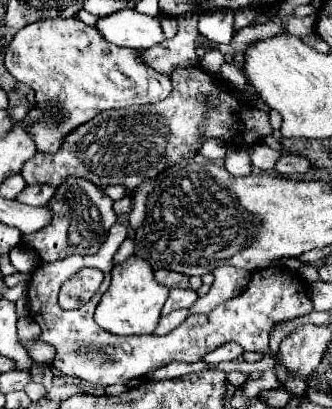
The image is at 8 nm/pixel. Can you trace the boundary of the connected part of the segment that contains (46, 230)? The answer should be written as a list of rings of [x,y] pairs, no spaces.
[[[69,179],[69,183],[57,187],[57,195],[49,201],[47,207],[53,211],[53,221],[49,223],[49,227],[43,227],[33,235],[21,237],[21,241],[31,245],[45,263],[65,259],[73,253],[95,255],[103,245],[103,225],[107,235],[109,227],[113,227],[117,221],[117,215],[113,211],[113,201],[87,179]]]

